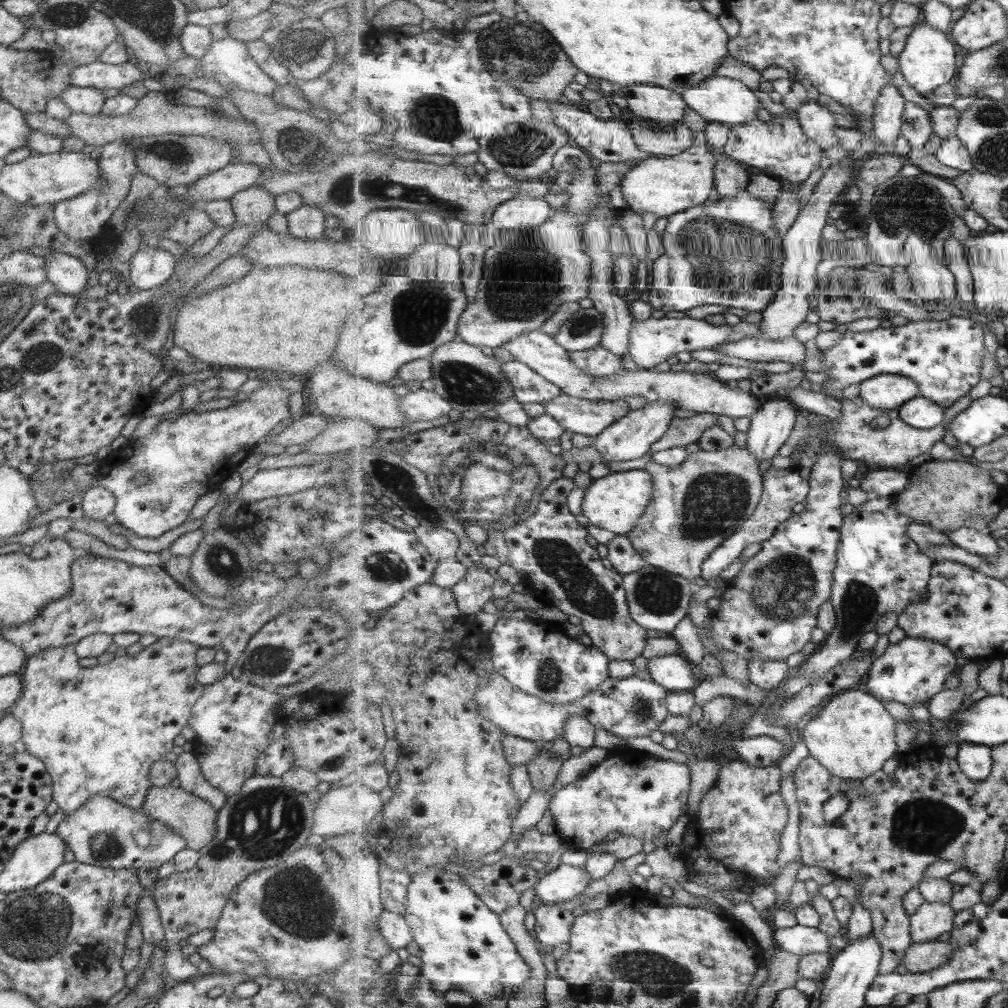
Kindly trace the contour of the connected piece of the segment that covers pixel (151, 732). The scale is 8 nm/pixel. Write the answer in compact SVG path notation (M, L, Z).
M165 638L157 639L150 646L143 647L141 652L135 657L113 656L107 664L97 663L91 668L83 668L78 664L78 658L74 652L73 645L57 646L41 651L35 655L26 658L23 668L21 669L21 695L8 708L8 714L16 718L21 723L21 742L25 745L26 754L32 755L43 762L47 774L51 777L52 782L52 800L59 808L61 816L74 812L85 802L88 796L94 794L104 794L123 806L132 809L139 809L147 789L151 786L147 773L149 767L159 760L164 760L167 753L175 750L174 738L179 735L181 728L188 724L188 718L191 714L193 703L199 698L203 691L203 686L196 682L196 673L198 670L195 654L199 648L189 642L169 640Z

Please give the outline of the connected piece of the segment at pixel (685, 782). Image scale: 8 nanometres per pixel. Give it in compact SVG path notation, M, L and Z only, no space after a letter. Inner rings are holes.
M640 751L631 752L631 760L627 756L610 756L583 778L557 791L552 798L550 812L555 820L556 831L570 850L586 851L593 844L612 841L620 835L634 836L649 842L663 832L669 832L680 820L684 806L689 804L691 789L692 769L687 764L655 759Z

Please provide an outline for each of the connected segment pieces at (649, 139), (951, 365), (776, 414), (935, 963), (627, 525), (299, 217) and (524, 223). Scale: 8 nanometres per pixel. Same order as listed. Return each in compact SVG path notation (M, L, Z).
M684 121L665 132L642 126L640 122L630 122L629 128L637 147L647 153L663 154L665 157L685 153L693 146L696 137Z
M970 317L909 321L901 326L878 326L866 332L846 330L840 341L822 354L822 370L828 374L823 391L833 396L837 390L860 385L880 374L903 374L918 384L920 394L925 398L943 408L951 408L981 382L985 354L985 330Z
M776 398L761 405L751 418L747 448L763 462L786 452L785 444L797 424L799 410L789 399Z
M931 941L913 943L906 952L902 964L913 974L931 972L947 964L954 955L954 946L949 942Z
M645 469L611 472L604 477L595 479L587 487L581 505L581 513L588 518L593 526L626 536L643 518L655 488L655 478Z
M305 204L289 212L286 221L286 232L301 239L319 239L333 227L321 210Z
M517 197L501 204L495 212L492 224L501 234L513 228L537 228L548 222L553 208L544 198Z

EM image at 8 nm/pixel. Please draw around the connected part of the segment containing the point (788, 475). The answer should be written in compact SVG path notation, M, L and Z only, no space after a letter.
M769 467L764 473L764 493L760 504L756 508L756 512L753 516L735 533L732 537L729 537L721 546L718 546L704 562L702 568L702 578L706 581L709 579L719 580L719 574L729 566L733 564L735 560L739 560L739 556L743 554L743 550L749 546L749 544L764 543L768 541L785 521L791 518L793 513L793 506L795 504L801 504L808 500L810 493L810 479L803 478L799 474L799 470L787 469L775 469Z

